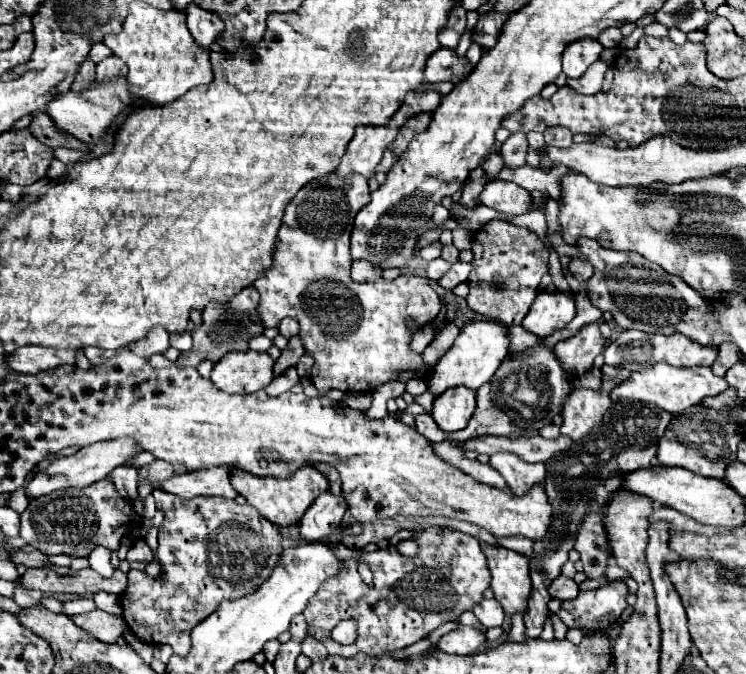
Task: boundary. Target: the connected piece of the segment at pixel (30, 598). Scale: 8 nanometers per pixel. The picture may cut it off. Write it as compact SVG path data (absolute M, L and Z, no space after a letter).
M19 584L15 586L15 594L13 594L13 600L21 606L21 608L27 608L27 606L35 606L39 604L43 598L43 592L33 592L33 590L25 590L21 588Z

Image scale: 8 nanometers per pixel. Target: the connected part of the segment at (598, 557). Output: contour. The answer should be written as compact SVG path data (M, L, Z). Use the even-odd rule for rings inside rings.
M603 512L587 516L583 528L579 528L575 550L581 552L581 562L585 566L587 578L601 578L607 566L607 558L611 556L603 528Z

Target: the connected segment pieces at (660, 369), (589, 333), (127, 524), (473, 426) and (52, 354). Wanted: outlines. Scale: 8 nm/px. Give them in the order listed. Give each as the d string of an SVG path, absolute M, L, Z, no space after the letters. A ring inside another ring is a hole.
M653 364L641 372L633 372L629 376L627 382L619 384L617 388L611 390L611 400L619 402L623 398L631 398L631 400L639 400L643 404L655 404L657 408L677 414L687 410L689 406L699 404L703 398L707 396L717 396L723 390L727 390L729 384L725 382L725 378L719 378L711 372L711 368L691 368L691 370L675 370L669 364ZM695 374L695 376L691 376Z
M587 324L573 338L555 344L555 352L571 376L581 376L581 372L587 372L587 368L593 366L595 356L601 354L603 348L605 340L597 324Z
M111 478L97 480L87 488L55 490L29 502L21 514L21 538L39 548L43 554L67 554L71 558L87 558L95 546L117 550L121 538L141 528L143 518L133 510L131 500L123 498Z
M485 384L477 390L477 408L475 408L475 414L471 416L469 424L459 432L451 432L449 438L453 442L467 442L467 440L473 440L475 436L483 436L483 434L517 436L519 432L521 430L515 428L515 424L511 424L499 408L493 408L493 402L489 396L489 384Z
M23 346L11 354L5 354L5 364L13 372L35 374L35 372L43 372L47 368L57 368L63 364L75 364L75 350Z

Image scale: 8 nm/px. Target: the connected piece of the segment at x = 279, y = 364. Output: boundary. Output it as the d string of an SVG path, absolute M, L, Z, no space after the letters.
M293 336L293 338L289 340L287 348L281 350L281 356L275 360L275 376L281 374L285 368L297 364L299 358L303 356L303 352L305 352L305 348L303 348L303 344L301 344L301 338L299 338L299 336Z

